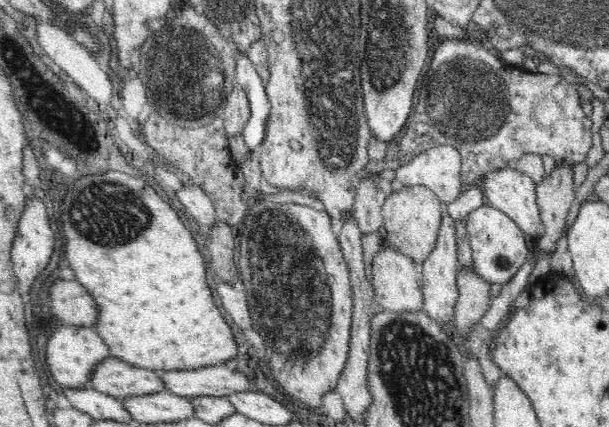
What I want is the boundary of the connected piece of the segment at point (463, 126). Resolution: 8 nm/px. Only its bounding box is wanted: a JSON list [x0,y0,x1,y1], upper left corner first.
[399,38,593,167]

